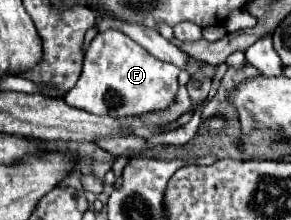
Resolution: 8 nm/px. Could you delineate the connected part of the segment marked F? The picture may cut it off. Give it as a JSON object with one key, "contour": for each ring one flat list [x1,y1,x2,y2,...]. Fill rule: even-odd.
{"contour":[[117,30,97,34,87,48,83,74,75,88,65,94,69,106,89,110,89,114,109,114,113,118,139,116,167,108,177,94,177,66,153,58,145,48]]}

